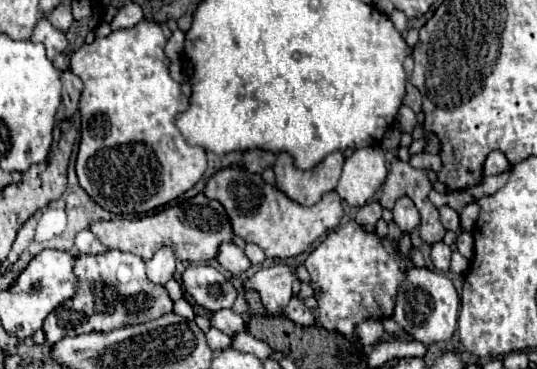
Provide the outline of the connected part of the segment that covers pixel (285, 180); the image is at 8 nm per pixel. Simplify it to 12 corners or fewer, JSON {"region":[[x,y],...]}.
{"region":[[334,151],[300,171],[288,153],[274,163],[276,187],[314,205],[338,185],[344,155]]}

